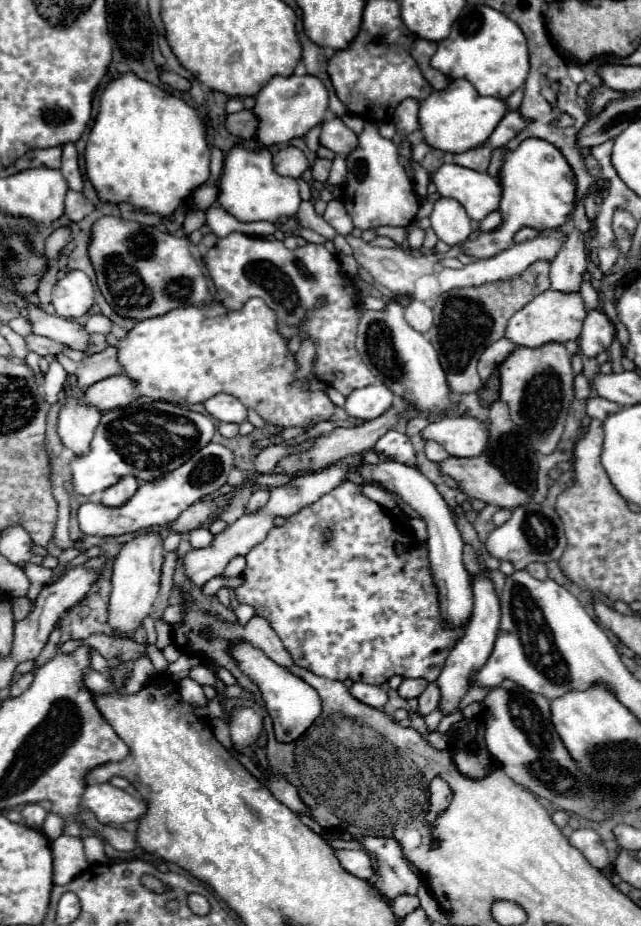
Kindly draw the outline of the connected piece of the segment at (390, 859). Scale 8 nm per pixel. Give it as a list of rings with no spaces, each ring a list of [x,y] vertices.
[[[363,837],[359,843],[377,859],[377,871],[369,883],[379,891],[381,897],[391,903],[399,895],[417,895],[421,879],[411,863],[405,863],[403,851],[395,839]]]

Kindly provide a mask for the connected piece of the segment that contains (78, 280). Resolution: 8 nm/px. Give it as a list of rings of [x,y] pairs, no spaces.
[[[71,271],[53,285],[53,307],[59,317],[77,319],[95,303],[95,287],[83,271]]]

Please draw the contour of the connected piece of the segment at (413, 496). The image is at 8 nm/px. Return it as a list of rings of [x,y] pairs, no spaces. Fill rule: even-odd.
[[[381,459],[377,465],[363,465],[357,469],[365,481],[383,487],[385,491],[401,497],[411,509],[415,509],[421,519],[427,523],[429,539],[427,539],[427,553],[429,553],[429,569],[439,593],[439,613],[443,623],[449,629],[465,629],[467,621],[471,619],[473,611],[473,591],[471,591],[471,575],[463,565],[463,539],[453,521],[451,509],[447,507],[445,499],[439,495],[435,485],[419,471],[407,465],[401,465],[393,459]]]

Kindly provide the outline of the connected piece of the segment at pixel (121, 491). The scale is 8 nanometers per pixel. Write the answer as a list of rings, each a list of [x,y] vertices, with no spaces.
[[[121,477],[115,485],[107,487],[101,493],[101,503],[109,505],[109,507],[119,507],[127,499],[133,497],[133,493],[135,493],[137,487],[139,487],[139,481],[135,481],[135,477]]]

